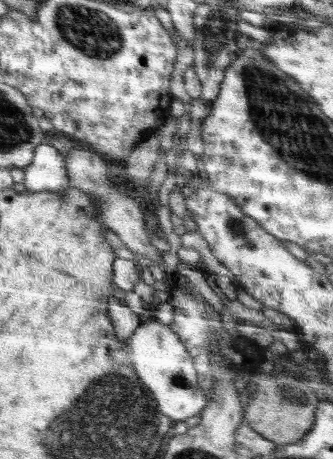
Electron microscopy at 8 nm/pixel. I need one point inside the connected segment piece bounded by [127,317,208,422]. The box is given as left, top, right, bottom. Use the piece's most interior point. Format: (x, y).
(160, 359)

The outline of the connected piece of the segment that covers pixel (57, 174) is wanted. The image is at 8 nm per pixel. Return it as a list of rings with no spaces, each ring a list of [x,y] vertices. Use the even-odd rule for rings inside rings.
[[[42,142],[35,148],[32,162],[22,169],[26,191],[48,191],[64,196],[66,188],[71,186],[65,154],[47,142]]]

